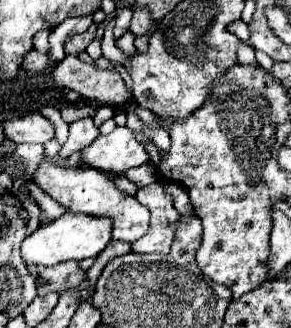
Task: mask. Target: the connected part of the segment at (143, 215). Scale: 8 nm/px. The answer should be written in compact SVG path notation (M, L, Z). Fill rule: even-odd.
M48 158L40 164L40 168L34 174L34 182L50 194L56 202L60 202L66 210L72 212L84 212L84 214L98 214L98 216L110 216L112 218L112 238L132 244L140 236L146 234L150 224L150 210L142 206L134 196L122 192L116 188L114 180L100 170L94 168L80 168L80 166L54 166Z

